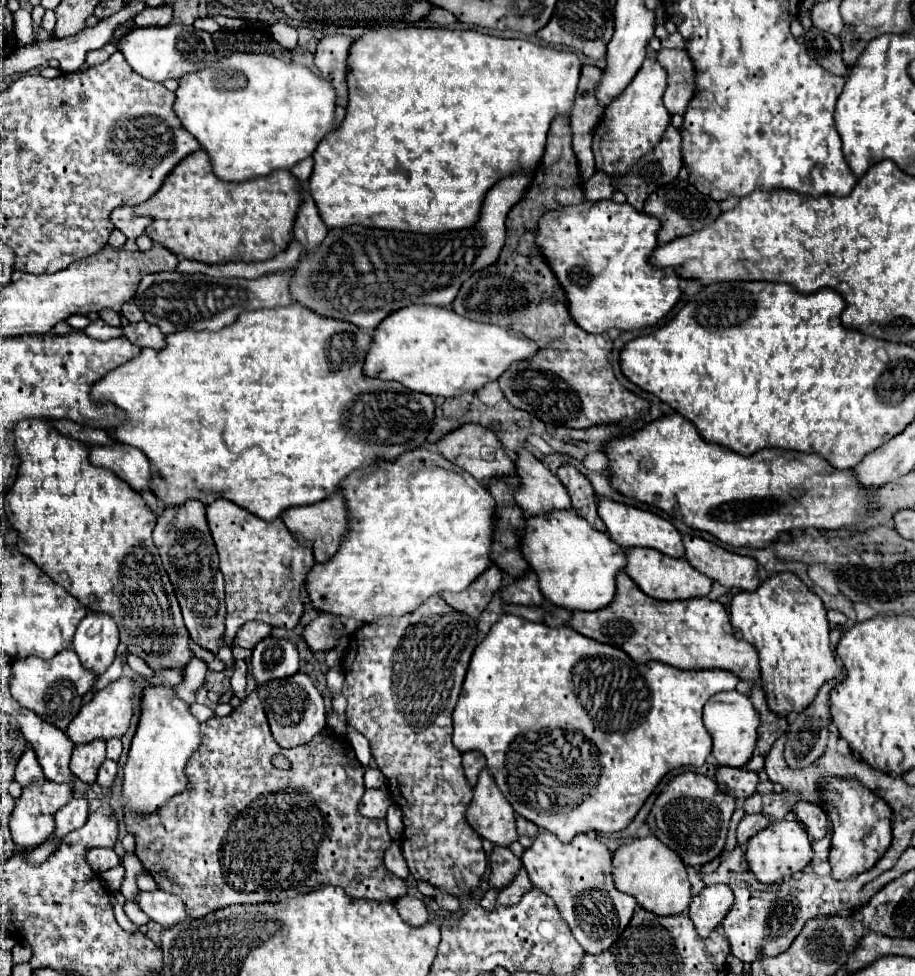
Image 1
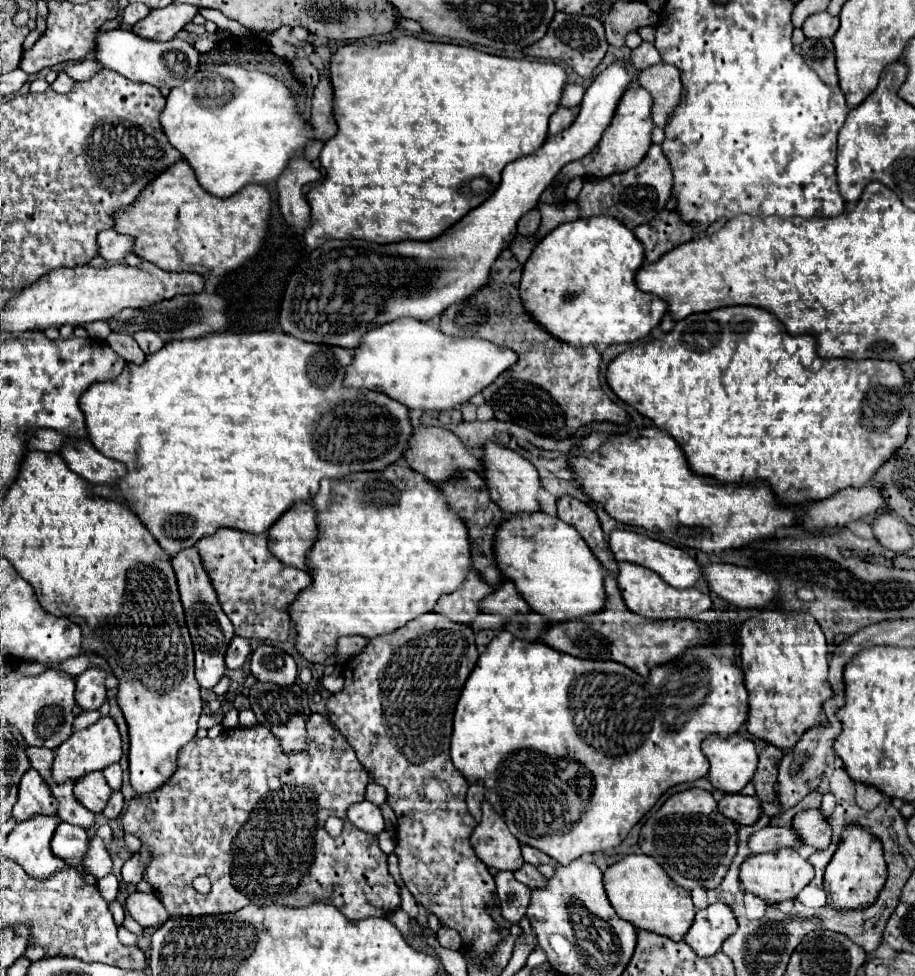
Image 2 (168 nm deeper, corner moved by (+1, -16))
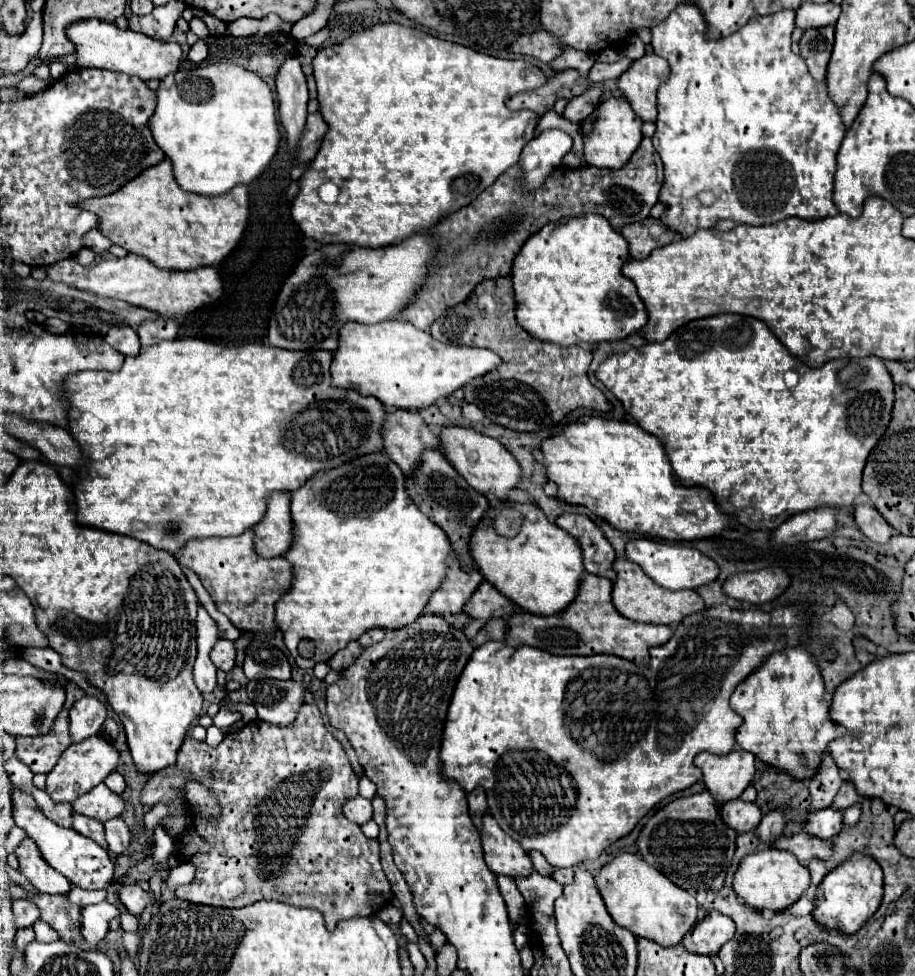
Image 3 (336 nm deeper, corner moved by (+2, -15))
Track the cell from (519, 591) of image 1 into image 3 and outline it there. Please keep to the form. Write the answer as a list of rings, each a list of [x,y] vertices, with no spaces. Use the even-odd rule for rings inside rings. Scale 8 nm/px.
[[[483,581],[479,585],[479,591],[475,591],[475,595],[467,601],[467,607],[463,611],[473,619],[489,621],[493,617],[511,617],[515,613],[515,605],[489,581]]]

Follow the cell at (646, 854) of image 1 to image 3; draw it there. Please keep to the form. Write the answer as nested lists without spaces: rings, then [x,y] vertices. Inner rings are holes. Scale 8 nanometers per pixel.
[[[621,853],[611,863],[603,865],[595,877],[601,897],[613,921],[637,937],[651,939],[663,947],[679,945],[683,935],[697,919],[697,901],[691,893],[675,887],[663,873],[645,863],[639,855]]]

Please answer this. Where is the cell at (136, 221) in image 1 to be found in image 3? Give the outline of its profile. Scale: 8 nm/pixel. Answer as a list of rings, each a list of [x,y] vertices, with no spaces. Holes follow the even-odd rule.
[[[91,229],[85,237],[85,247],[89,247],[93,253],[97,253],[97,255],[105,255],[105,253],[109,253],[109,249],[111,249],[111,239],[107,239],[99,229]]]

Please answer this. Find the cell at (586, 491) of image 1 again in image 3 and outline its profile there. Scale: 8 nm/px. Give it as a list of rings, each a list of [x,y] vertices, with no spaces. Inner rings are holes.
[[[563,513],[555,521],[561,529],[565,529],[569,535],[573,535],[581,549],[583,549],[583,561],[587,573],[601,575],[607,579],[615,579],[613,561],[615,561],[615,549],[603,535],[603,531],[587,517],[587,515],[575,515],[575,513]]]

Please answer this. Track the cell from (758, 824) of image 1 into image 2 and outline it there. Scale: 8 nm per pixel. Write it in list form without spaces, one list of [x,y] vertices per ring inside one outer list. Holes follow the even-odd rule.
[[[766,826],[766,828],[758,830],[756,834],[752,834],[748,846],[754,854],[760,854],[760,852],[772,852],[772,850],[780,850],[780,848],[800,848],[802,840],[792,828]]]

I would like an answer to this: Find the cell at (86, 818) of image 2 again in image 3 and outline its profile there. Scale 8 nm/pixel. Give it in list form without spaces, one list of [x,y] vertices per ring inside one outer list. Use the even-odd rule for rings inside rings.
[[[73,811],[73,829],[93,841],[97,841],[103,849],[107,849],[107,841],[103,839],[103,823],[99,823],[97,819],[91,819],[91,817],[85,817],[85,815],[79,815]]]

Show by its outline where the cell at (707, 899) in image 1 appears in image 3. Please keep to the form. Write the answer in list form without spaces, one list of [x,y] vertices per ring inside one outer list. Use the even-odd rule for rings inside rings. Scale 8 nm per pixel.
[[[709,911],[683,937],[683,947],[691,953],[715,955],[733,937],[733,933],[735,933],[735,923],[731,921],[731,917],[719,911]]]

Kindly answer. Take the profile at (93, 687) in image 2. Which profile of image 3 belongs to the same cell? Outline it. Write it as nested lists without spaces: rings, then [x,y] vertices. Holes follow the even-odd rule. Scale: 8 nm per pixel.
[[[85,695],[79,701],[75,701],[69,711],[69,727],[73,743],[97,735],[105,719],[107,719],[107,709],[97,697]]]

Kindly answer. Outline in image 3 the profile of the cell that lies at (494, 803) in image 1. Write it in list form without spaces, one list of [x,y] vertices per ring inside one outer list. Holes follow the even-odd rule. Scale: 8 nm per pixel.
[[[491,813],[483,815],[481,843],[485,863],[487,867],[491,867],[495,875],[509,875],[509,877],[531,875],[533,863],[527,851],[523,851],[523,847],[499,827],[499,823]]]

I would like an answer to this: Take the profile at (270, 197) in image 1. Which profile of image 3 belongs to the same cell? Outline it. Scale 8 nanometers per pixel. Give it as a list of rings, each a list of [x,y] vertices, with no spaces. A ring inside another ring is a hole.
[[[165,159],[163,163],[149,167],[147,171],[143,171],[143,175],[139,175],[139,179],[127,183],[123,191],[117,191],[115,195],[107,197],[87,199],[81,203],[81,207],[99,215],[99,229],[115,245],[123,247],[129,253],[149,259],[159,269],[179,269],[179,271],[219,265],[237,247],[249,221],[249,193],[245,185],[233,187],[227,195],[221,197],[203,197],[197,193],[183,191],[175,181],[171,159]]]

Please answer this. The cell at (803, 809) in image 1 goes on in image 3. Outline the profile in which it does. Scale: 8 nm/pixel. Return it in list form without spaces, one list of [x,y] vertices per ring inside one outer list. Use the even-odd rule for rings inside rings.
[[[829,807],[821,809],[821,811],[813,811],[813,813],[809,813],[803,829],[823,841],[829,841],[835,835],[839,835],[839,831],[843,829],[841,811],[833,811]]]

